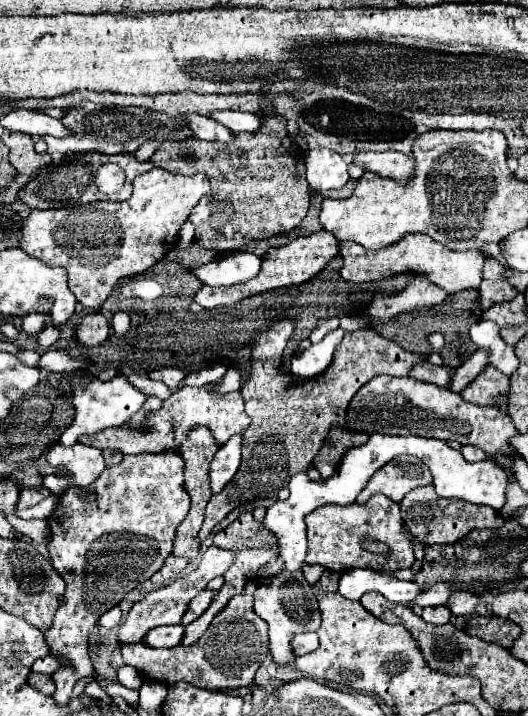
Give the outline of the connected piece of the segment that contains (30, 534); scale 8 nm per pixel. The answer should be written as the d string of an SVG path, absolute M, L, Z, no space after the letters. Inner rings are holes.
M13 513L11 515L5 515L5 517L27 539L31 539L35 543L47 543L47 539L49 539L49 527L47 527L47 521L45 519L19 519Z

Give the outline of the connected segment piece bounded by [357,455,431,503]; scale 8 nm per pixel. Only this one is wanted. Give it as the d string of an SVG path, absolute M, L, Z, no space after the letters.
M399 455L387 465L383 465L383 469L379 469L371 477L371 481L367 481L365 489L357 497L357 503L365 503L375 493L383 493L395 503L399 503L405 497L405 493L429 483L431 471L421 459L411 455Z

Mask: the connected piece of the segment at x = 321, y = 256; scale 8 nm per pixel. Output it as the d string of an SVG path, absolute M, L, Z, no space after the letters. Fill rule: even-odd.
M325 229L313 233L313 235L305 235L305 237L297 237L291 243L283 245L283 247L273 247L265 253L263 263L261 263L261 271L255 279L241 283L241 285L233 285L227 289L213 289L203 285L197 293L195 293L195 303L199 303L205 309L213 309L215 301L223 301L221 305L229 305L229 303L237 303L243 301L247 297L271 291L271 289L279 289L279 287L291 287L291 285L301 285L305 281L309 281L311 277L315 277L335 255L339 253L339 241L327 233Z

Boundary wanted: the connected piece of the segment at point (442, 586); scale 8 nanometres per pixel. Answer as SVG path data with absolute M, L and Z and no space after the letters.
M439 581L425 593L419 595L412 601L413 605L422 608L427 606L445 605L451 595L451 586L447 581Z

